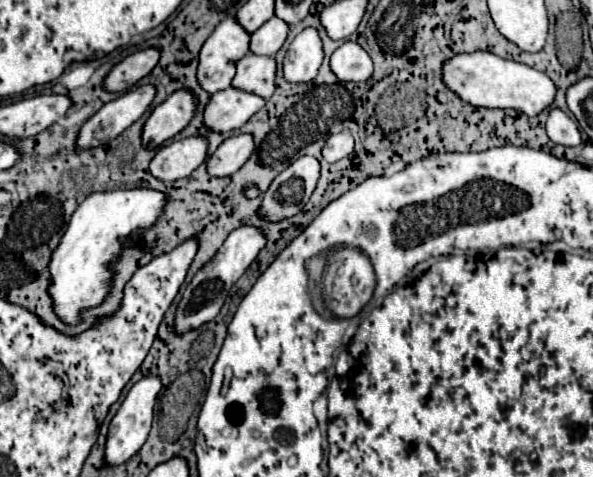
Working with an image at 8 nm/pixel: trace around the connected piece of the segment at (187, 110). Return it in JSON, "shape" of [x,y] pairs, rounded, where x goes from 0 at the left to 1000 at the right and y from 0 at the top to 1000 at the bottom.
{"shape":[[[304,187],[290,195],[277,216],[256,229],[239,266],[239,304],[246,312],[266,312],[277,296],[300,283],[327,245],[331,208],[320,191]]]}

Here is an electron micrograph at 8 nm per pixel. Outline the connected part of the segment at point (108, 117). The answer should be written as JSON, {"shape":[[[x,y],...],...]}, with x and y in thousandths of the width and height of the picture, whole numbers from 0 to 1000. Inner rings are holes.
{"shape":[[[239,178],[179,216],[132,275],[132,317],[169,308],[172,300],[196,291],[209,270],[216,270],[226,254],[239,245],[239,237],[253,224],[260,208],[260,195],[260,178]]]}

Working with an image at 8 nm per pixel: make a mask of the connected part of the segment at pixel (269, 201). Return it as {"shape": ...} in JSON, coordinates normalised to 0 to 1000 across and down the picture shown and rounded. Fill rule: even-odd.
{"shape":[[[530,329],[499,333],[486,346],[445,405],[435,455],[455,468],[489,459],[519,426],[540,371],[540,342]]]}

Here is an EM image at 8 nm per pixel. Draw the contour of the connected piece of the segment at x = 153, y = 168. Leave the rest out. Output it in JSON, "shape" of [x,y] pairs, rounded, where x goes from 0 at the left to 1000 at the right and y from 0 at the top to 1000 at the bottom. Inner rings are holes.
{"shape":[[[320,287],[277,304],[263,317],[250,358],[253,367],[260,367],[277,384],[290,384],[307,371],[317,371],[334,346],[347,338],[351,329],[347,308],[351,300],[341,287]]]}

